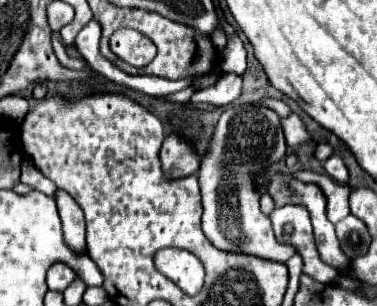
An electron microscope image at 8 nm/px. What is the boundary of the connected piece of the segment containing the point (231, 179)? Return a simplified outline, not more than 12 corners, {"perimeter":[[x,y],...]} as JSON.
{"perimeter":[[275,111],[221,113],[197,171],[217,249],[281,263],[255,185],[287,145]]}

